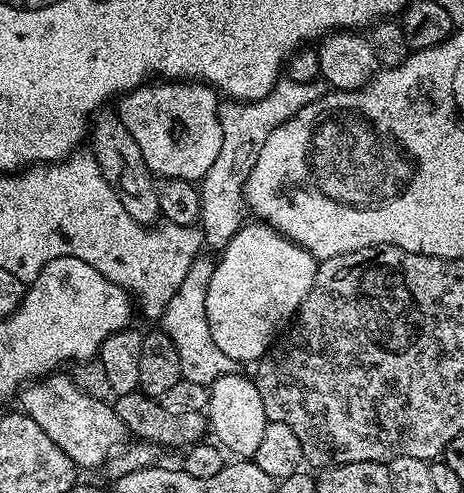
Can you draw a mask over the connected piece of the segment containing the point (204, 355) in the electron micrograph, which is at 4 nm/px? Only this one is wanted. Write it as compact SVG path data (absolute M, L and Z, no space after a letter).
M202 254L191 262L191 270L187 270L187 278L183 278L183 286L175 290L175 298L167 302L165 314L159 324L169 341L175 346L179 354L179 366L181 367L182 380L201 383L203 385L214 384L220 376L228 376L234 371L235 362L215 346L215 338L211 338L211 330L207 326L207 310L205 299L207 298L207 286L213 273L214 261L208 255Z

